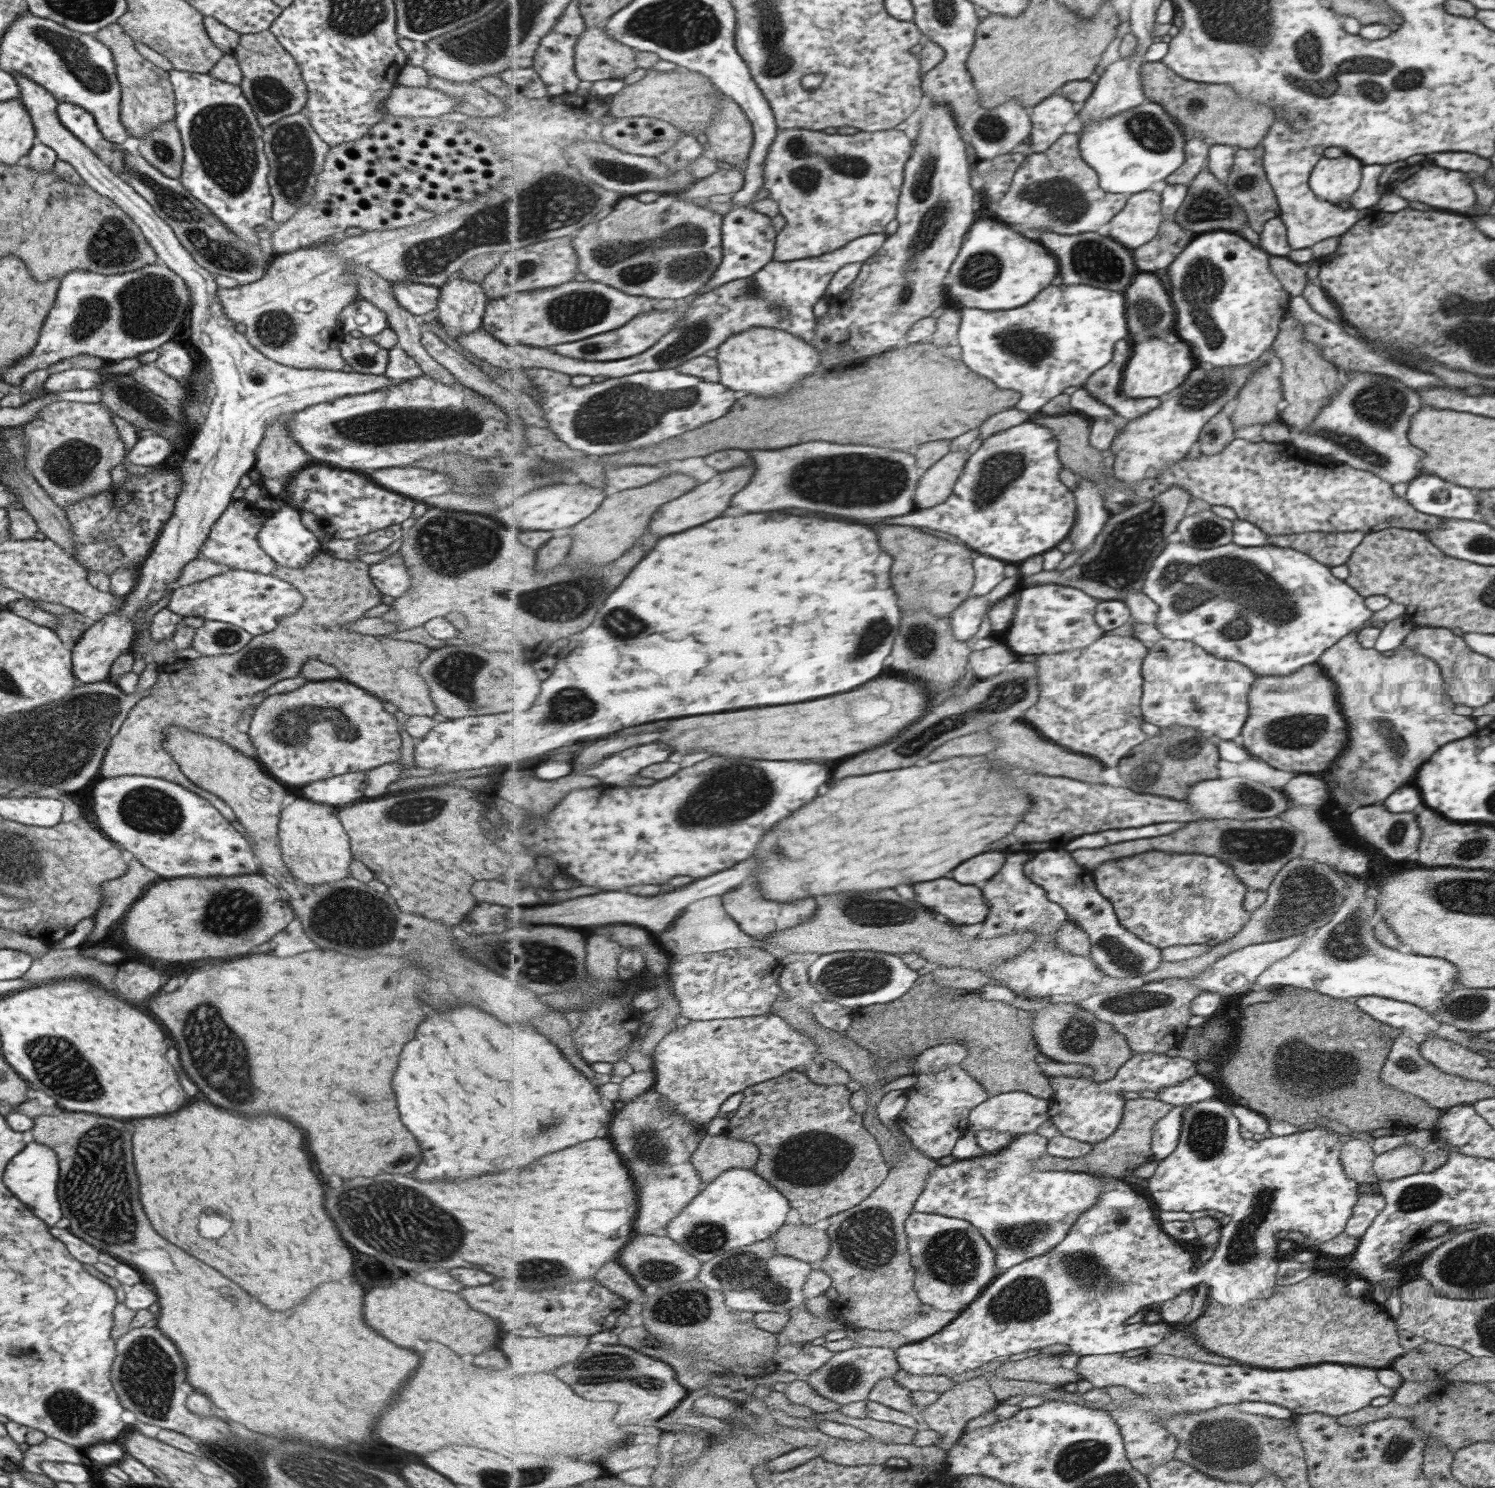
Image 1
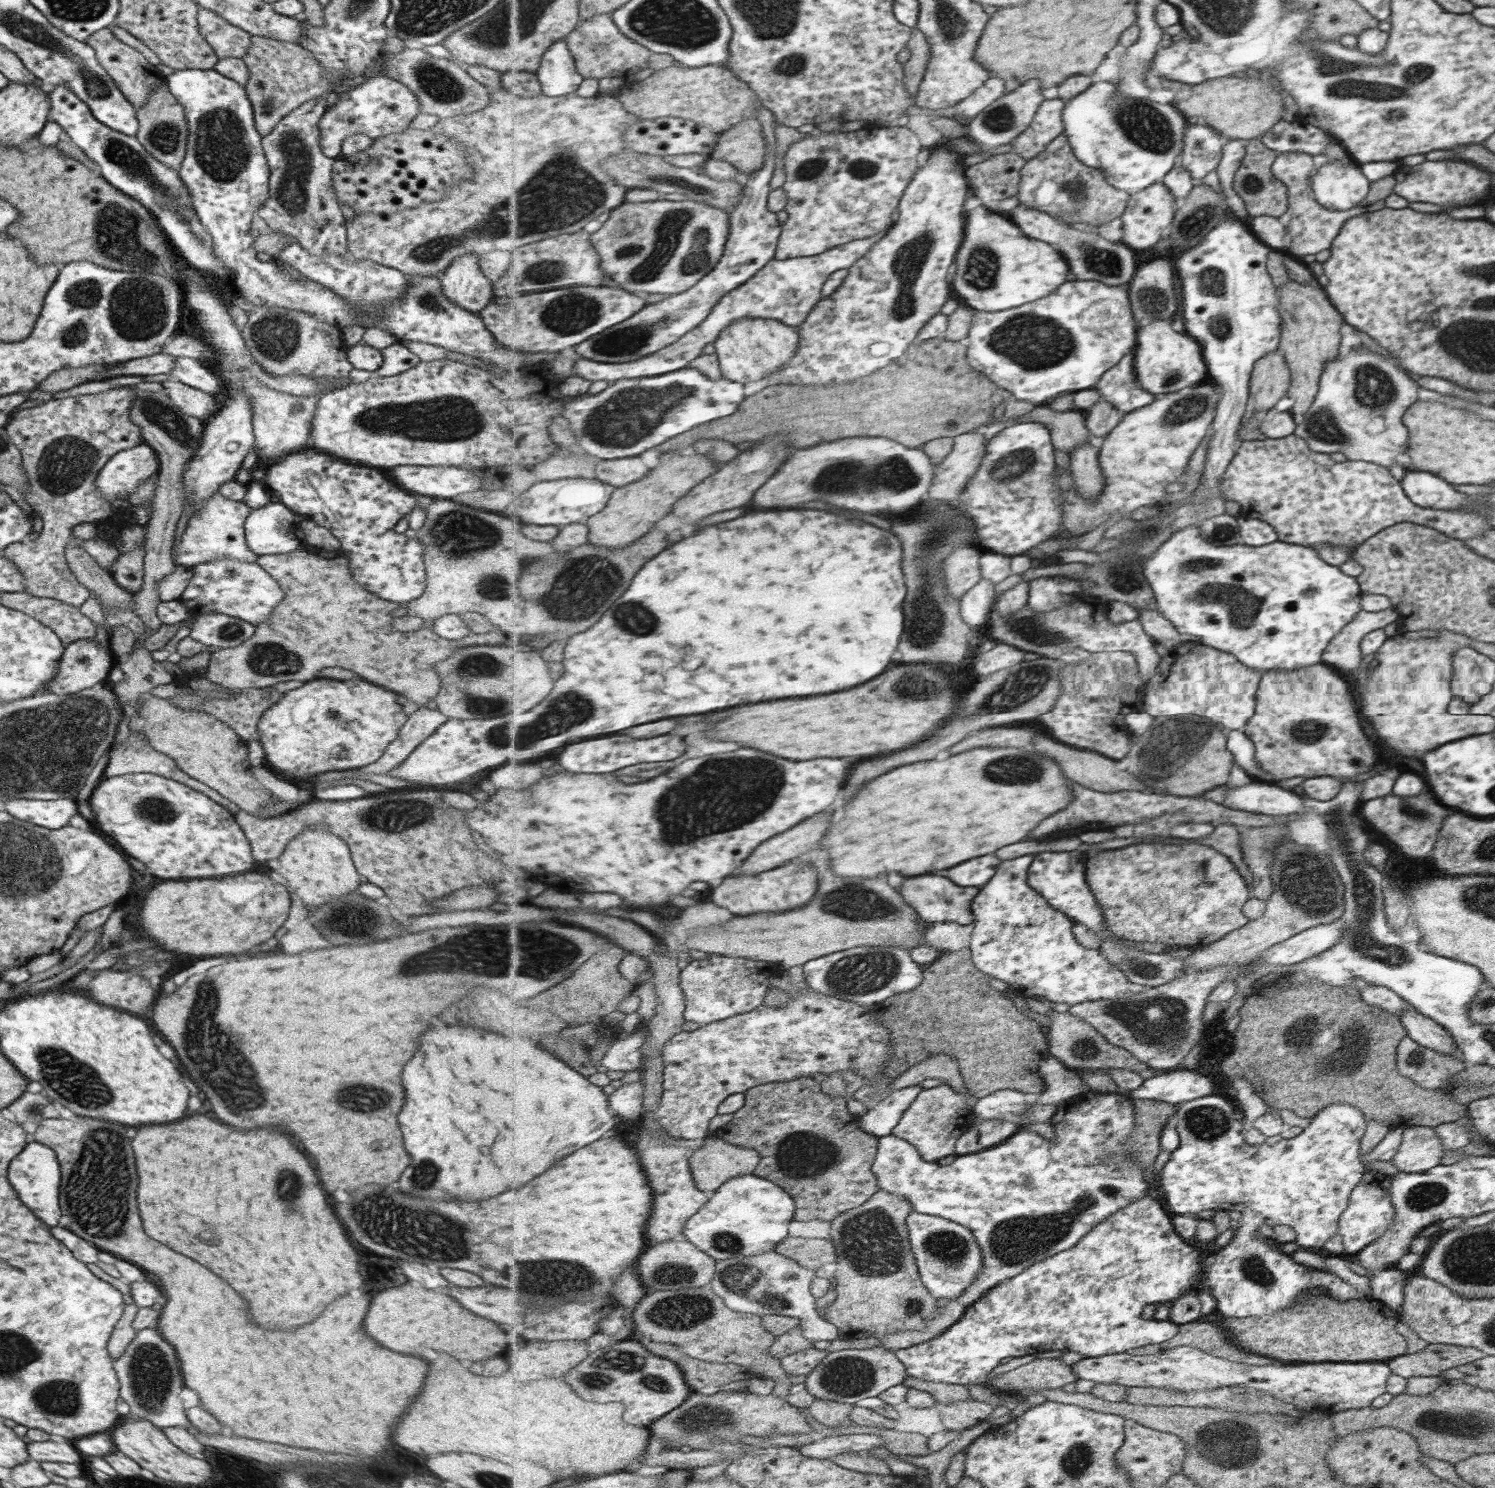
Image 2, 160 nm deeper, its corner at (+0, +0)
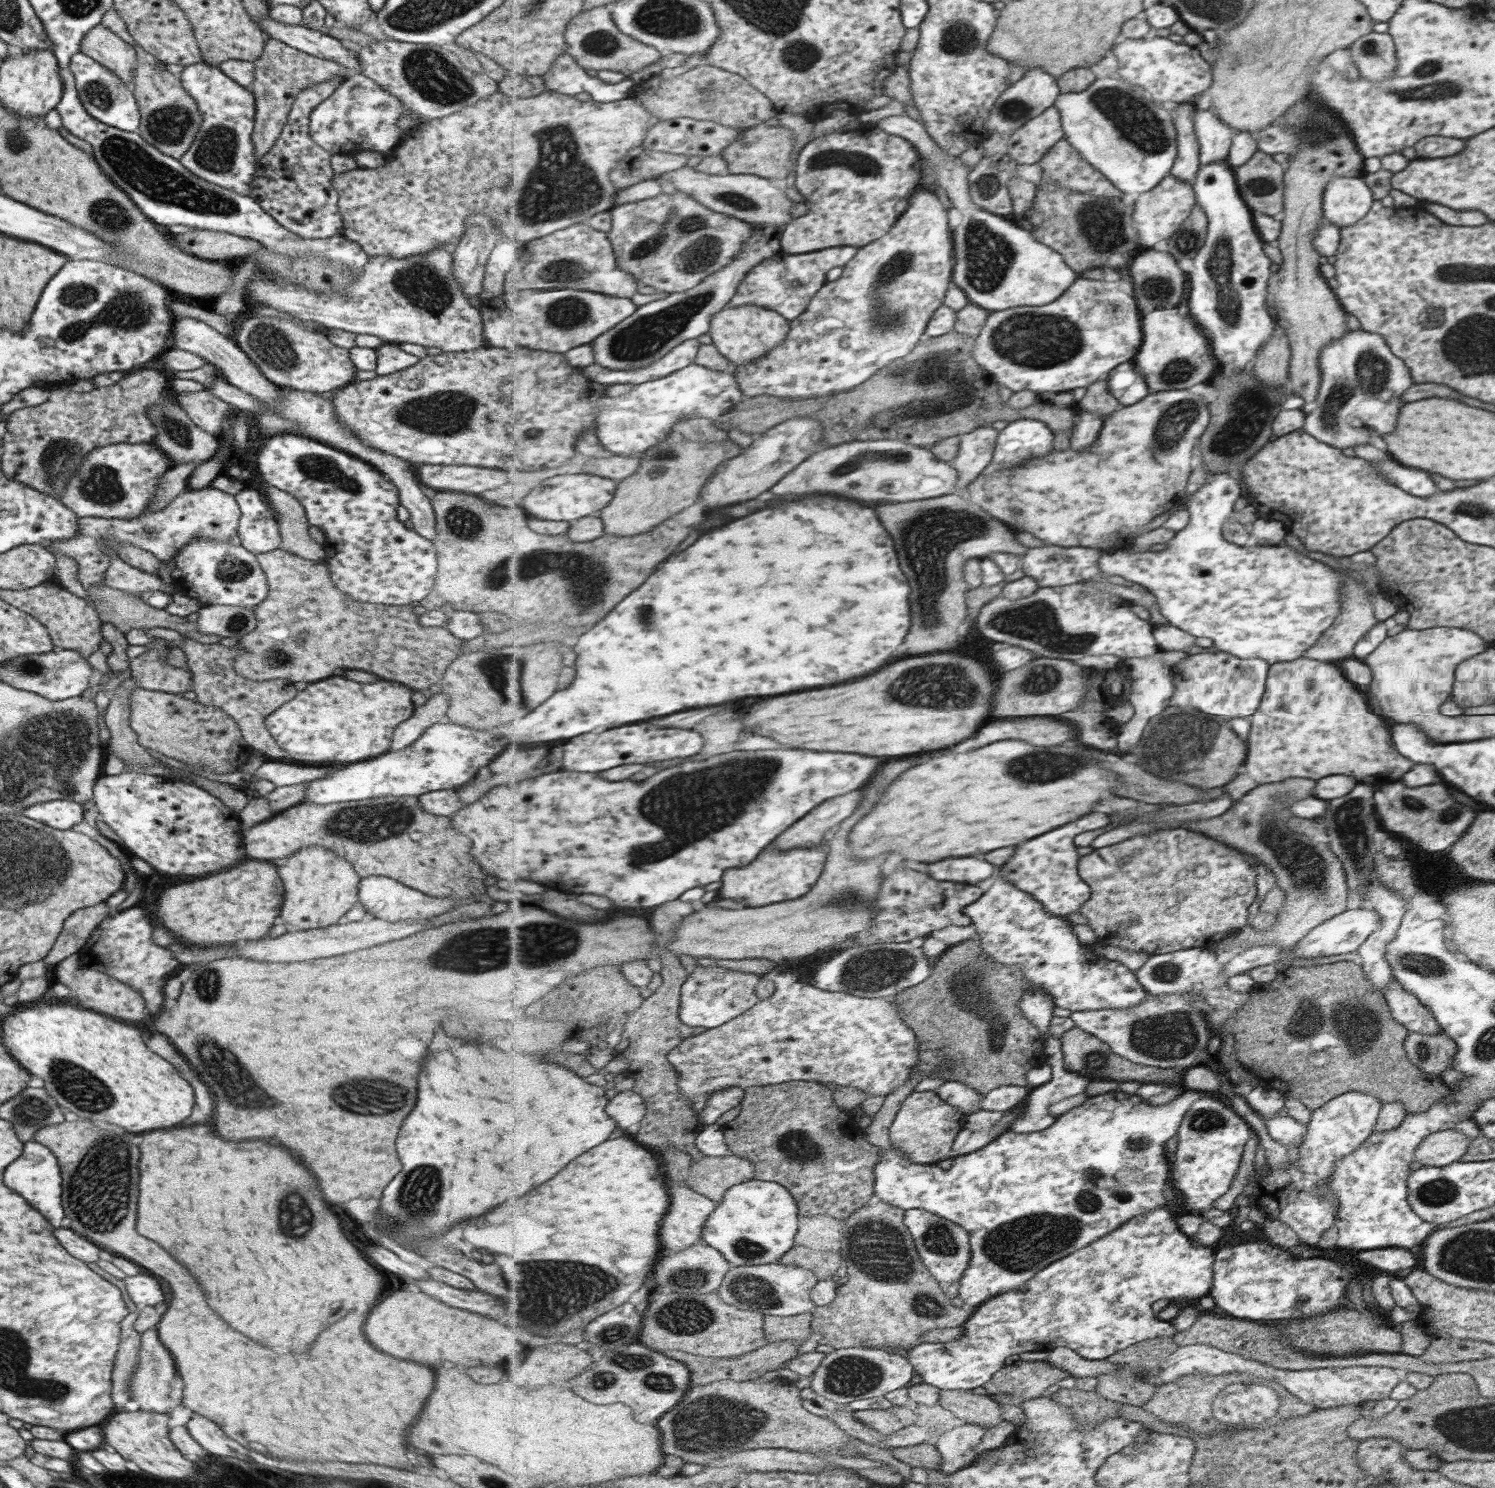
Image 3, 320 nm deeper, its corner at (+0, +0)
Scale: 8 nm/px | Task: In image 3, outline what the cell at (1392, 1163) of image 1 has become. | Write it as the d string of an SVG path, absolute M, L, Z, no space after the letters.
M1455 1129L1439 1130L1420 1142L1415 1160L1423 1164L1423 1167L1451 1165L1465 1154L1470 1141Z

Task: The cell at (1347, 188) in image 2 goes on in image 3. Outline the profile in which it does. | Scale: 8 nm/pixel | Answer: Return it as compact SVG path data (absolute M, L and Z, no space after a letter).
M1337 177L1324 189L1323 218L1338 227L1355 225L1368 213L1373 200L1364 178Z

